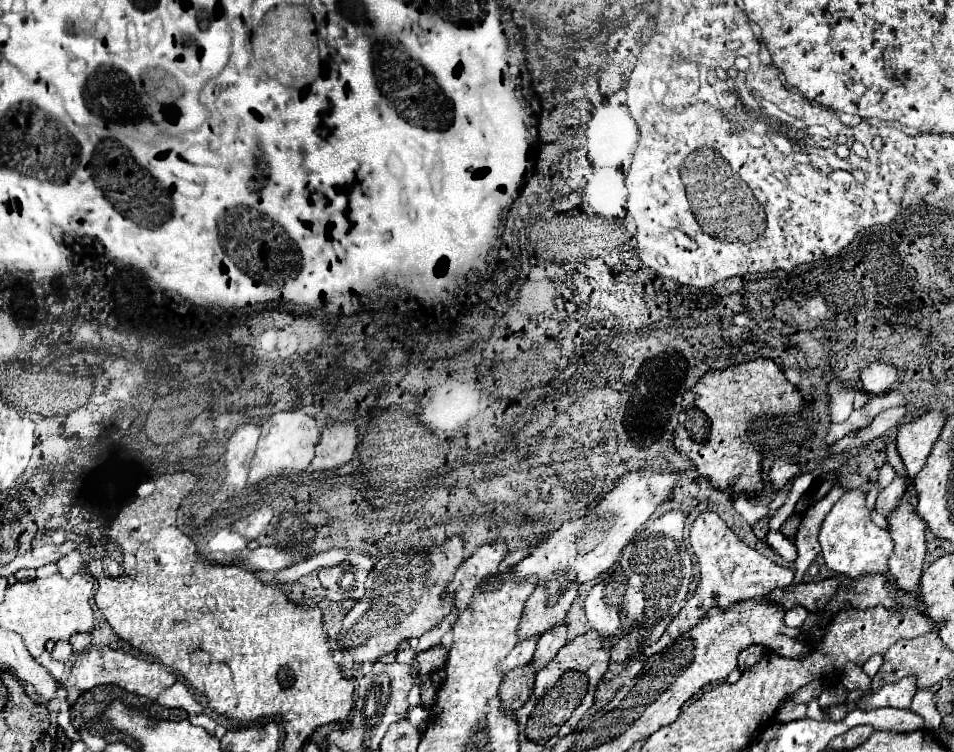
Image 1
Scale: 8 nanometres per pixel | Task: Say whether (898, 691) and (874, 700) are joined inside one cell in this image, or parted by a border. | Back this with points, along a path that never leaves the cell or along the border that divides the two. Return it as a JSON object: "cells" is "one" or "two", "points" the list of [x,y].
{"cells":"one","points":[[882,694]]}

